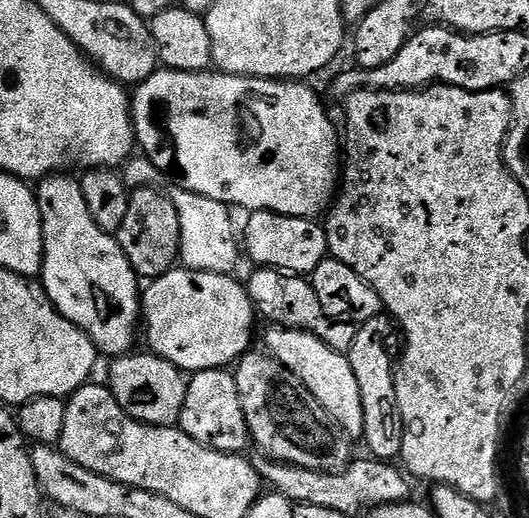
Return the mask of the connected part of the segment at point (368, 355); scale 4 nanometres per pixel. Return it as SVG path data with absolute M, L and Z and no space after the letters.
M383 312L379 316L375 316L371 320L360 323L357 326L357 335L355 336L355 344L351 344L351 348L348 352L348 360L351 364L351 372L355 372L355 381L359 383L359 397L363 400L363 432L361 433L361 438L365 446L370 450L372 457L377 460L397 460L400 459L401 449L403 448L403 420L399 416L399 404L397 403L397 397L395 396L395 358L389 355L389 345L393 342L393 330L395 334L395 323L388 313Z

